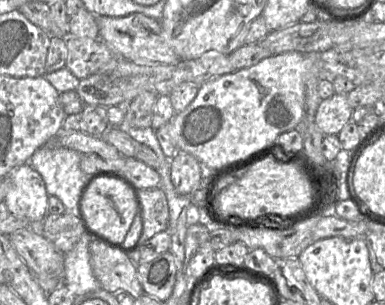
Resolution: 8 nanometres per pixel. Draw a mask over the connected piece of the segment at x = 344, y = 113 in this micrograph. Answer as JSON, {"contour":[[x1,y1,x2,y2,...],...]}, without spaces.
{"contour":[[334,94,321,101,315,115,315,124,325,136,338,135,351,120,352,112,347,95]]}

